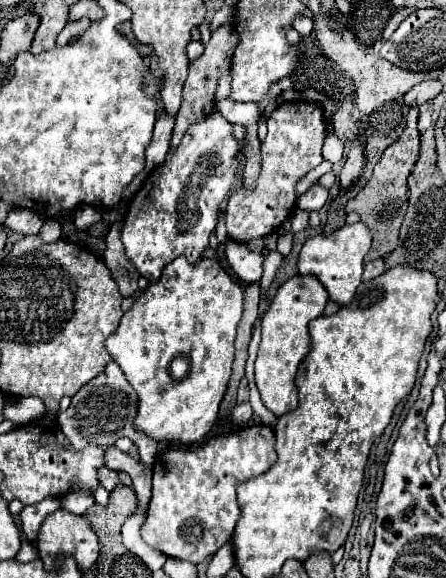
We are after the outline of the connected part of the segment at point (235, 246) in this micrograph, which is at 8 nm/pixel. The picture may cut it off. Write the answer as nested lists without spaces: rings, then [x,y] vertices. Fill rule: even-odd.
[[[230,243],[226,247],[226,259],[230,263],[230,267],[234,269],[234,273],[246,281],[246,283],[254,283],[260,281],[262,277],[262,263],[264,263],[264,255],[250,251],[244,243]]]

